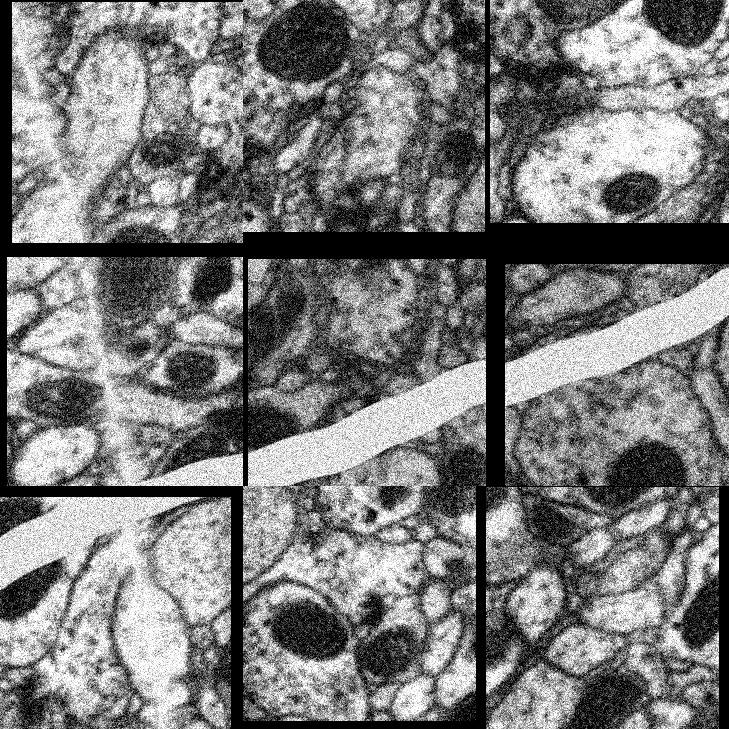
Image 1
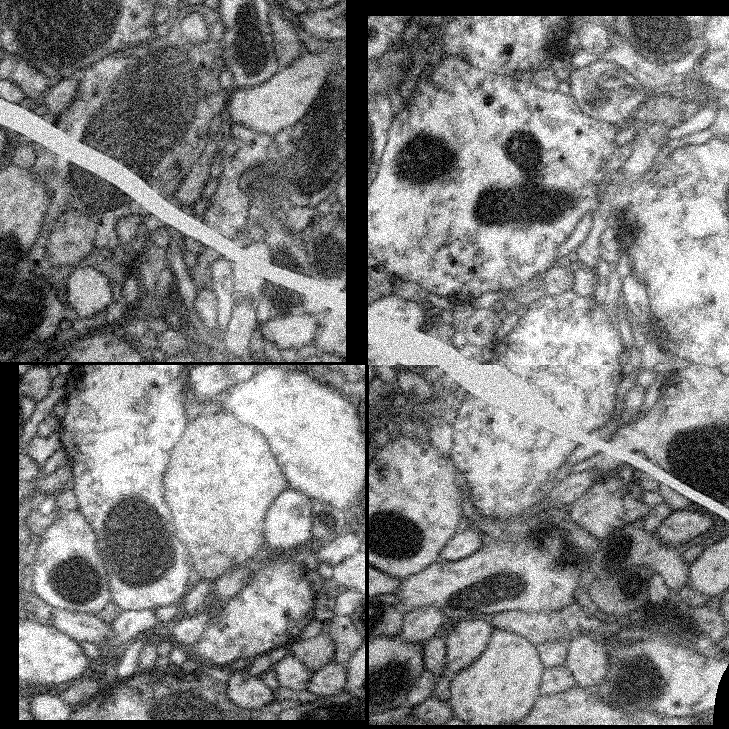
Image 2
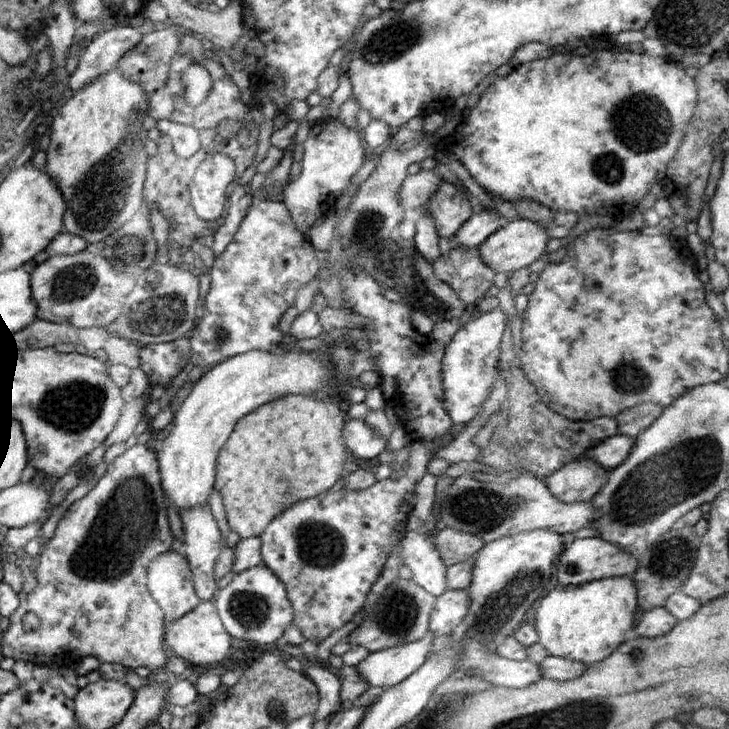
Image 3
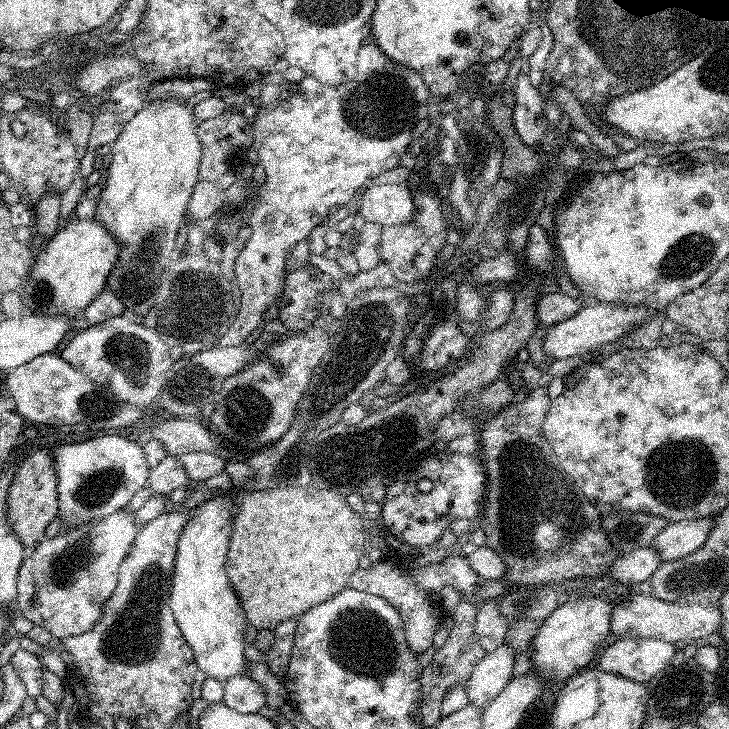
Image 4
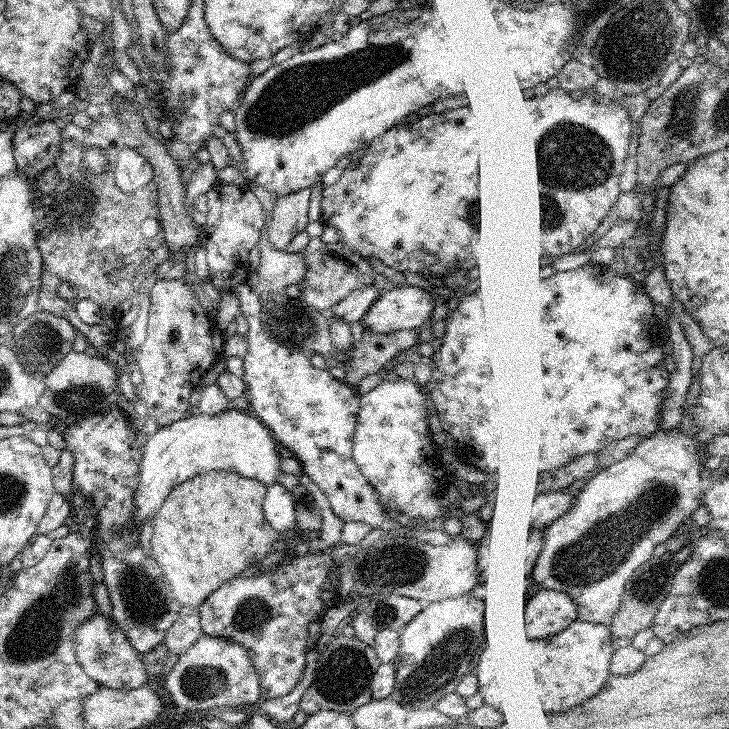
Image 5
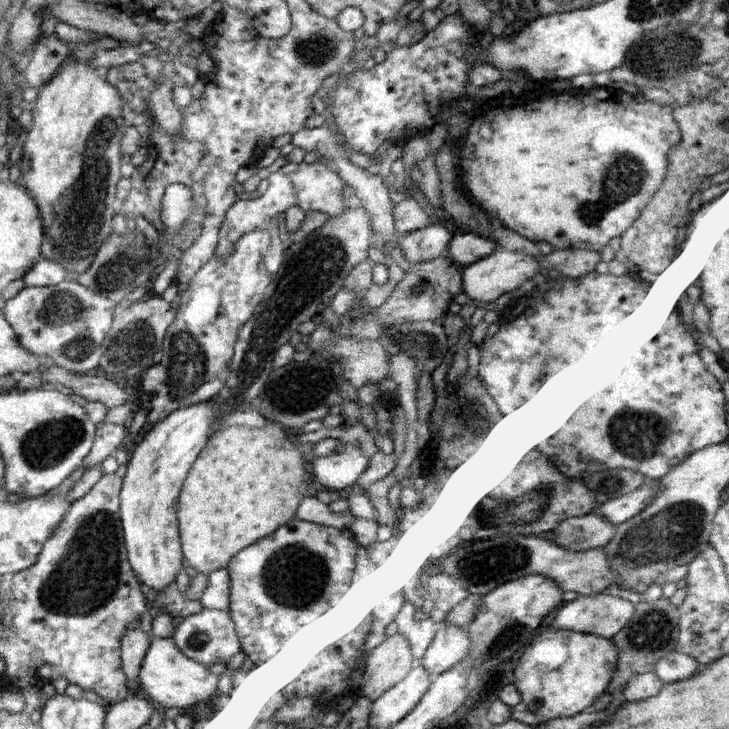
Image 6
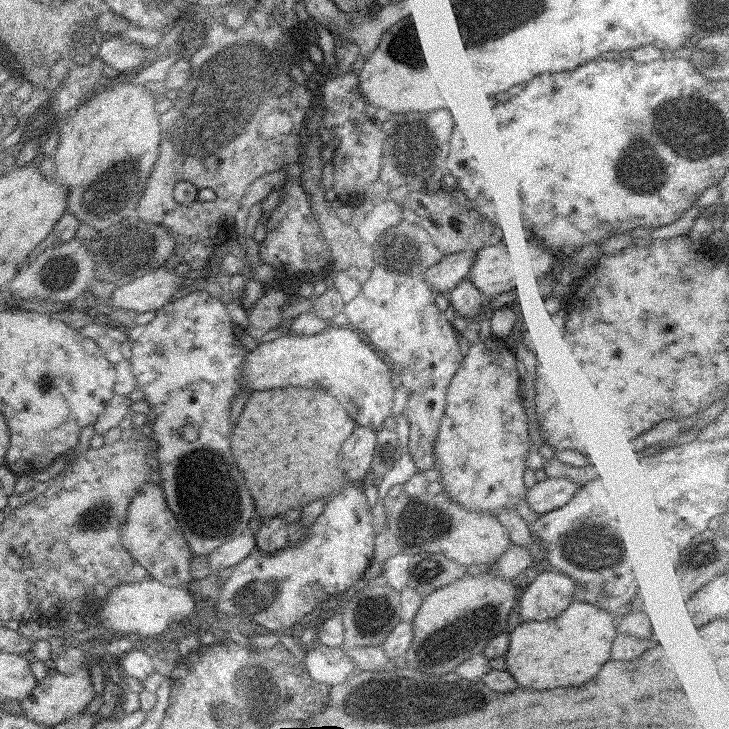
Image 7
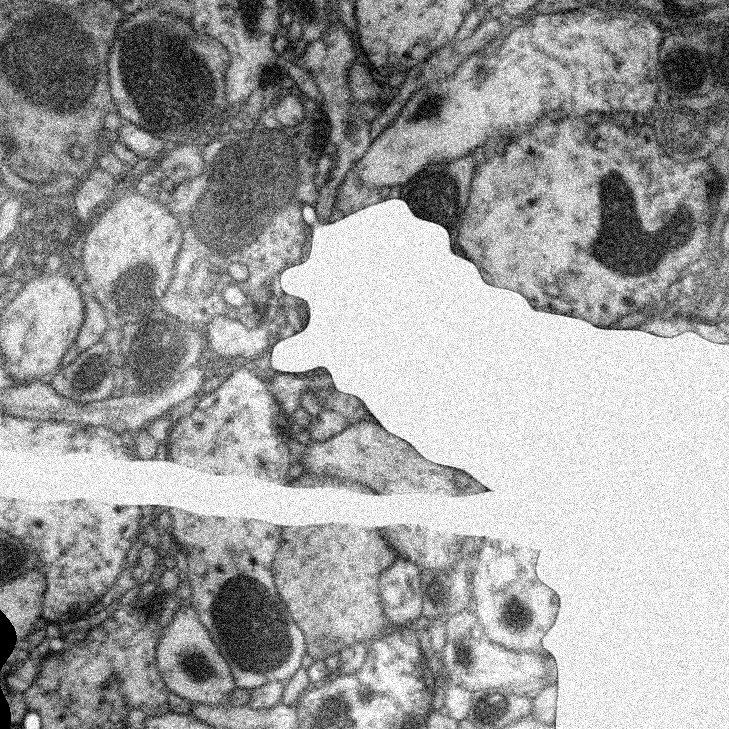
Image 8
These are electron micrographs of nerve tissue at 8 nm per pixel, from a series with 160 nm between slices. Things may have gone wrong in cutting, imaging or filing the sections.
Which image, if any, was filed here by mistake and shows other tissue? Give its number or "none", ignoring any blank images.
none

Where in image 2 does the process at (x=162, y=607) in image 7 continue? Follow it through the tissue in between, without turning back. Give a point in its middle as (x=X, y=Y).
(x=30, y=652)

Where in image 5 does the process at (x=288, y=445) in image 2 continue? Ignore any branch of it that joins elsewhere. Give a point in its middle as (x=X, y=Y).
(x=240, y=442)

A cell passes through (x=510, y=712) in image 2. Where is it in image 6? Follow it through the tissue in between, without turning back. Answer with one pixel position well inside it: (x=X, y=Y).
(x=564, y=671)

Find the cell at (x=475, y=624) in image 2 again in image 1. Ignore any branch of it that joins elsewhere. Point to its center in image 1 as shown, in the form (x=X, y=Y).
(x=578, y=649)

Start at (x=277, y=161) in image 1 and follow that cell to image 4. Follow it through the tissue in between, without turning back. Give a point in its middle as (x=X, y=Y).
(x=392, y=204)

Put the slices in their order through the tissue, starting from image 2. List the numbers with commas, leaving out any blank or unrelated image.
2, 8, 7, 5, 3, 6, 4, 1

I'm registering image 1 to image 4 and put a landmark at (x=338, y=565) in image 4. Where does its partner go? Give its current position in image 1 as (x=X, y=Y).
(x=273, y=546)

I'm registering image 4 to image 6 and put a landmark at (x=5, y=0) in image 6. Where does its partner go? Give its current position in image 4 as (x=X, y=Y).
(x=82, y=60)

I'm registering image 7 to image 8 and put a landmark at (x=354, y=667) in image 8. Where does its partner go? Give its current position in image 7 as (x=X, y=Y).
(x=306, y=537)

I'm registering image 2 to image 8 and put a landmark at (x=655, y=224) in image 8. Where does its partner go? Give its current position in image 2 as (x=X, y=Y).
(x=562, y=179)

